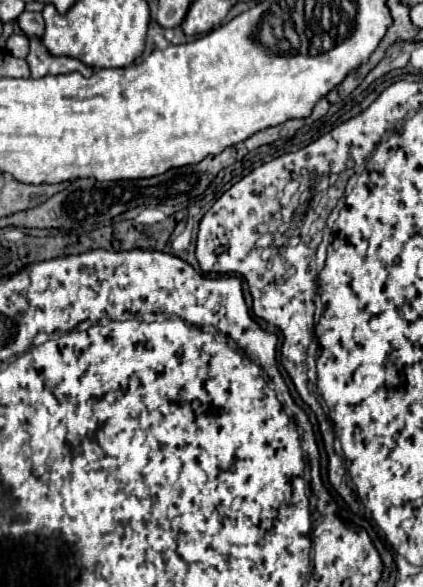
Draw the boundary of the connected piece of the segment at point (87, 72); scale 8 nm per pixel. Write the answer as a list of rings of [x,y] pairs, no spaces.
[[[30,39],[30,53],[26,57],[32,77],[44,77],[44,75],[60,75],[60,73],[82,73],[84,77],[90,77],[94,69],[86,67],[82,61],[72,57],[54,57],[46,51],[40,39]]]

